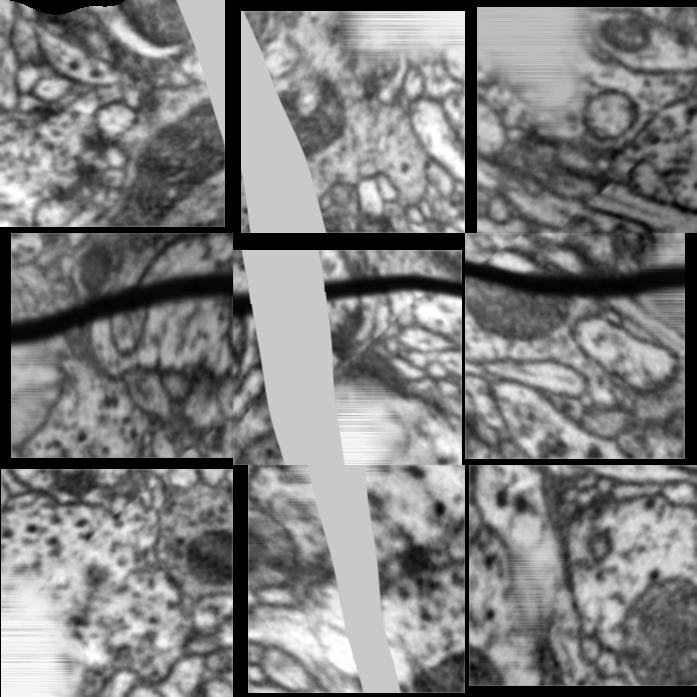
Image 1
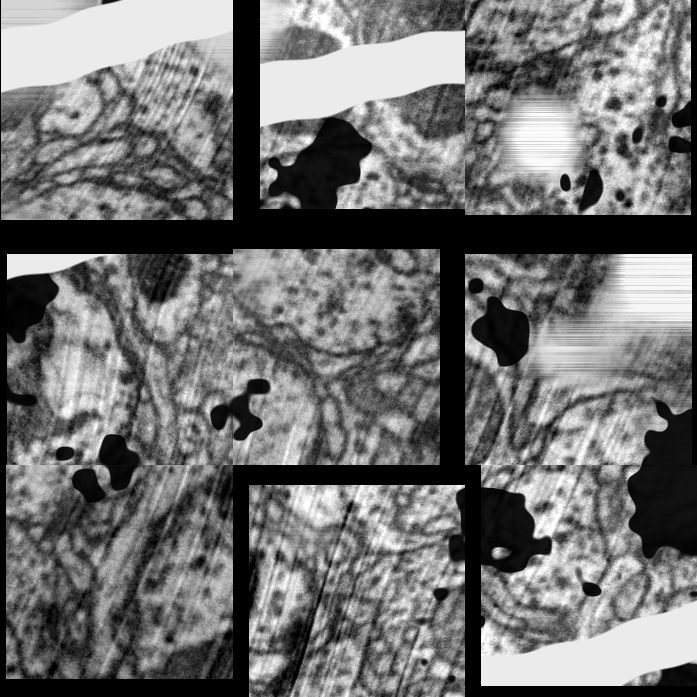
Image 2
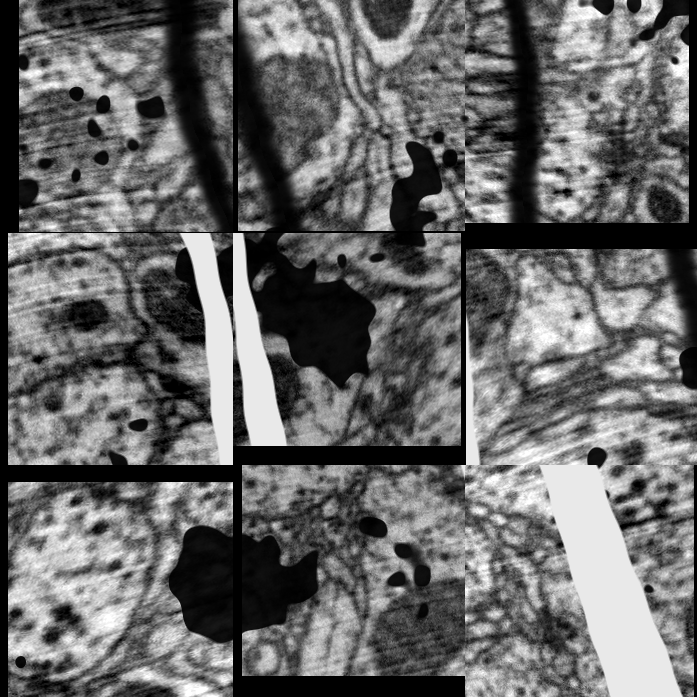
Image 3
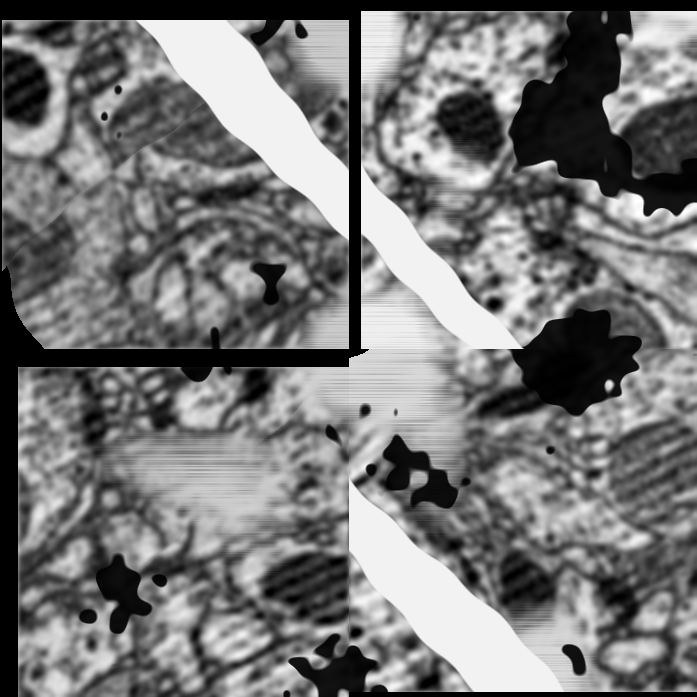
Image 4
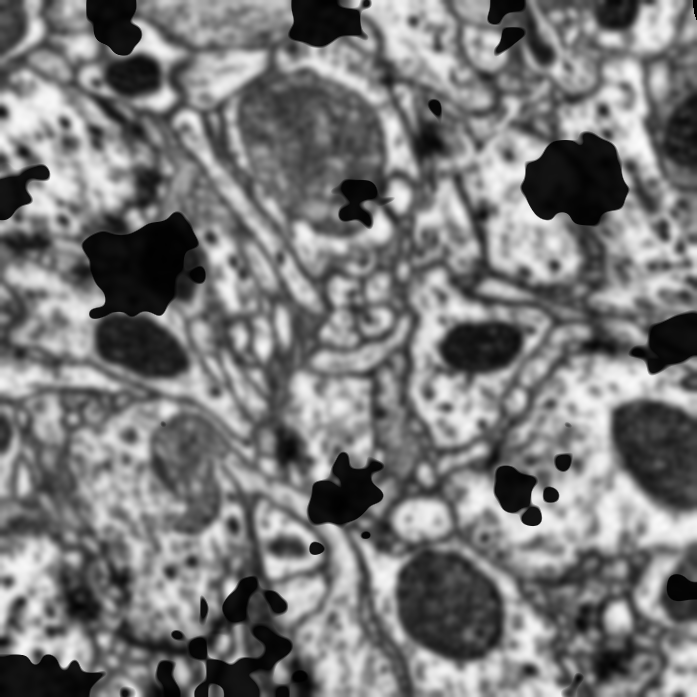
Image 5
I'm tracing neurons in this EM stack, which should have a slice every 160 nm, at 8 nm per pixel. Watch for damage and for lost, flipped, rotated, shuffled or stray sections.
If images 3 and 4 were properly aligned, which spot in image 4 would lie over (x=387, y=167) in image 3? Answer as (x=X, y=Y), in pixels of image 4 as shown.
(x=182, y=215)

